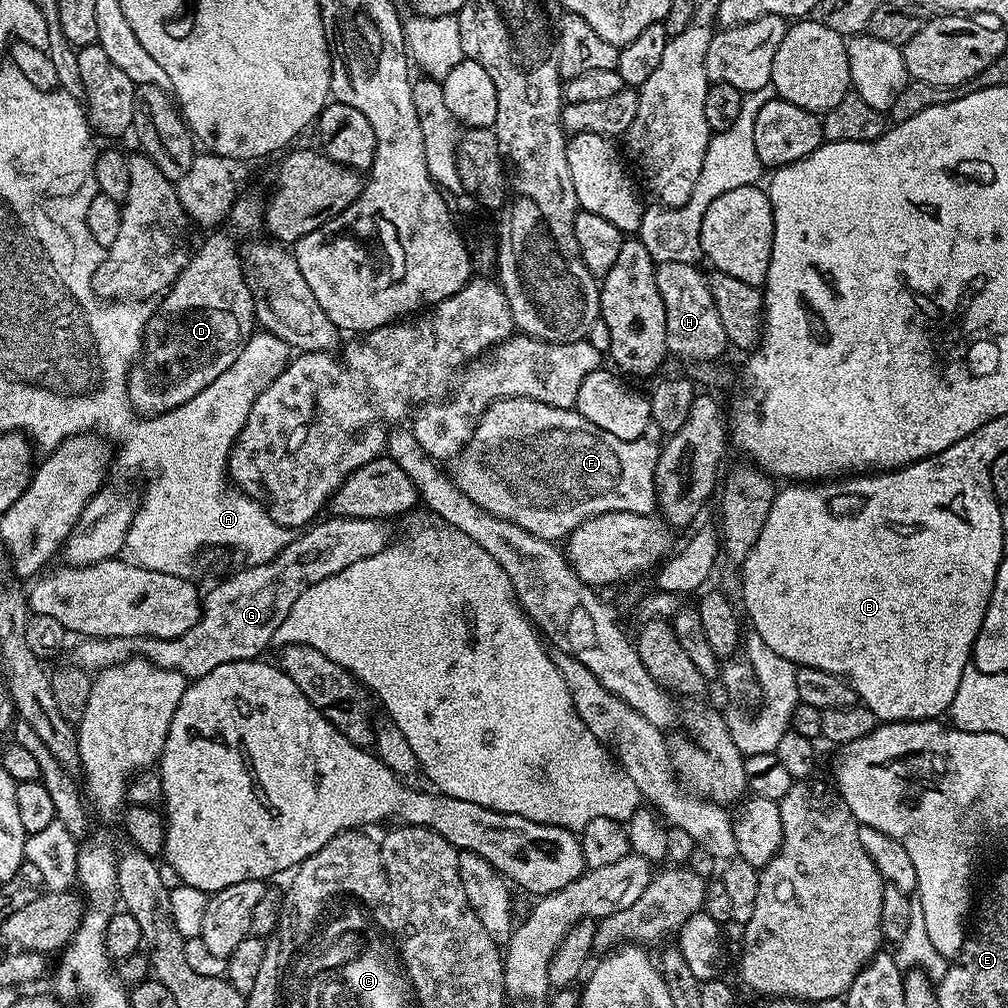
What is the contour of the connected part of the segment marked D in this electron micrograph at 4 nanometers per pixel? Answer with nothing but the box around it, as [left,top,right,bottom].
[128,236,257,414]

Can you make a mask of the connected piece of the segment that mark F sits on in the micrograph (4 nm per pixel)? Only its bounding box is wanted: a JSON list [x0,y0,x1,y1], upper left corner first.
[450,396,660,542]

